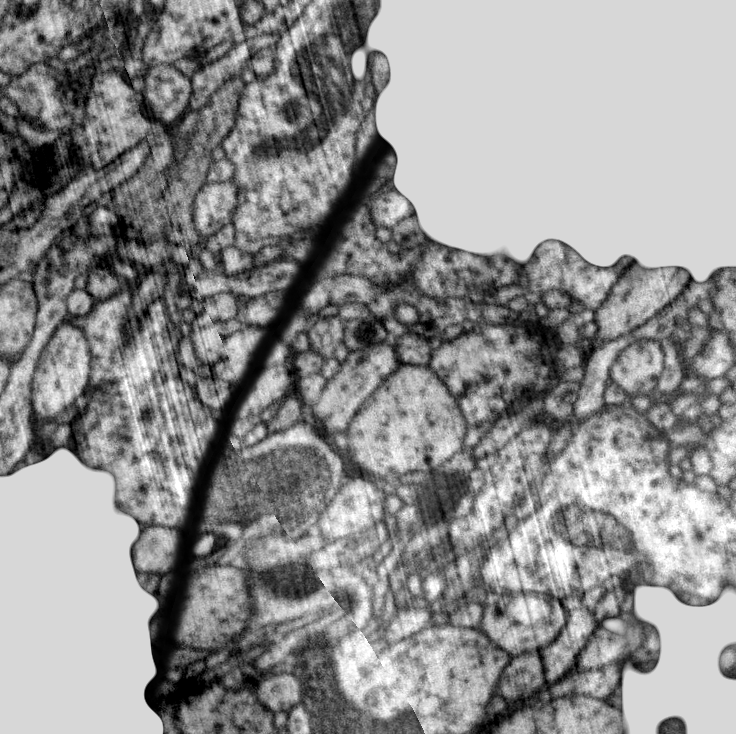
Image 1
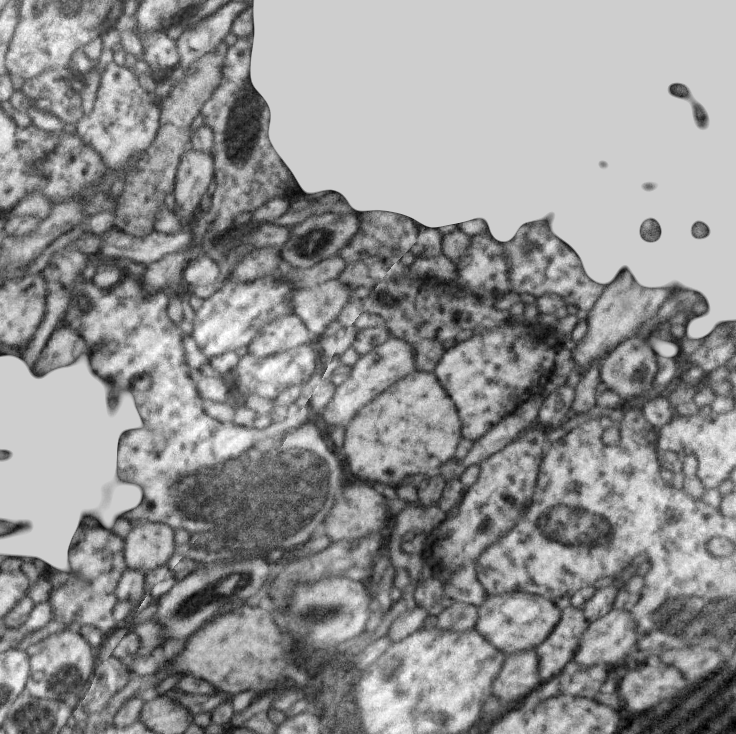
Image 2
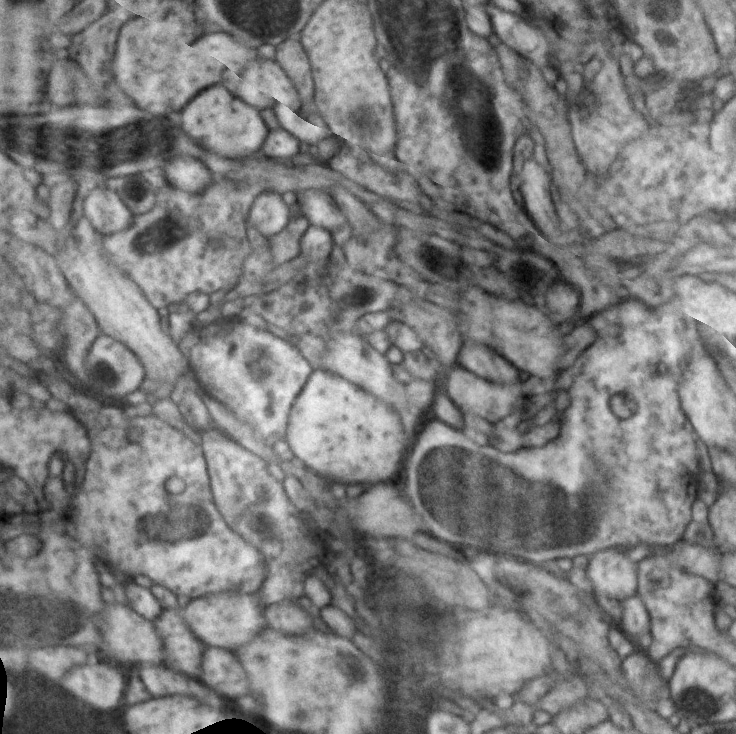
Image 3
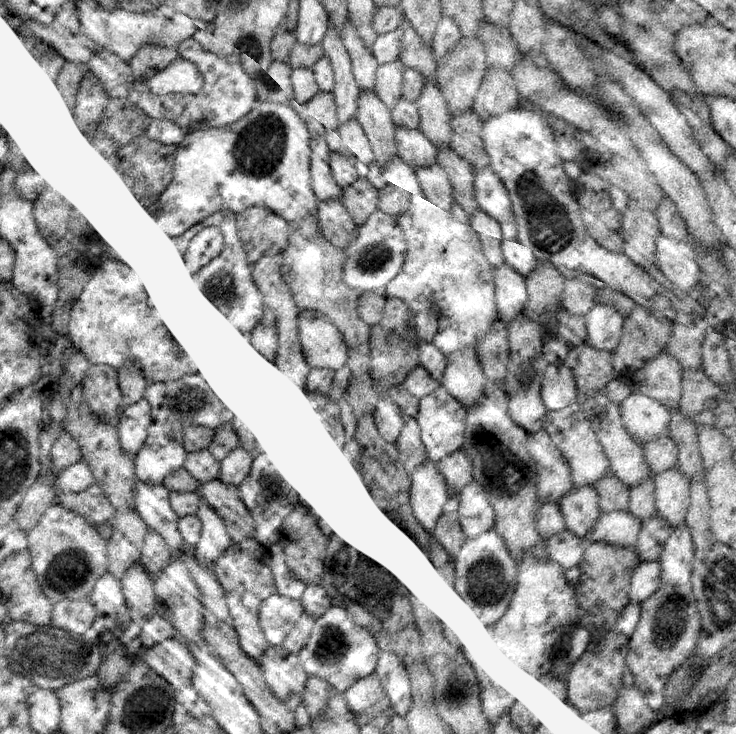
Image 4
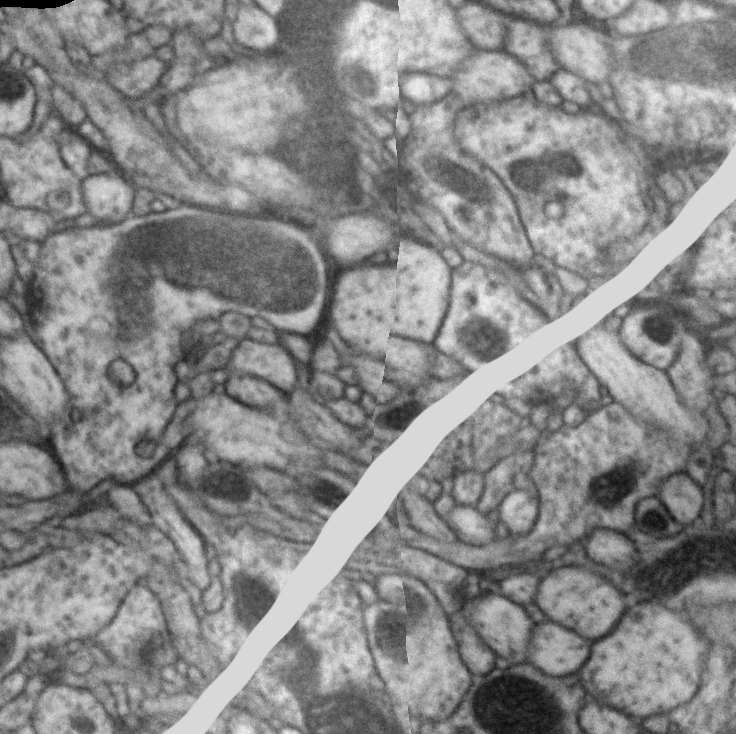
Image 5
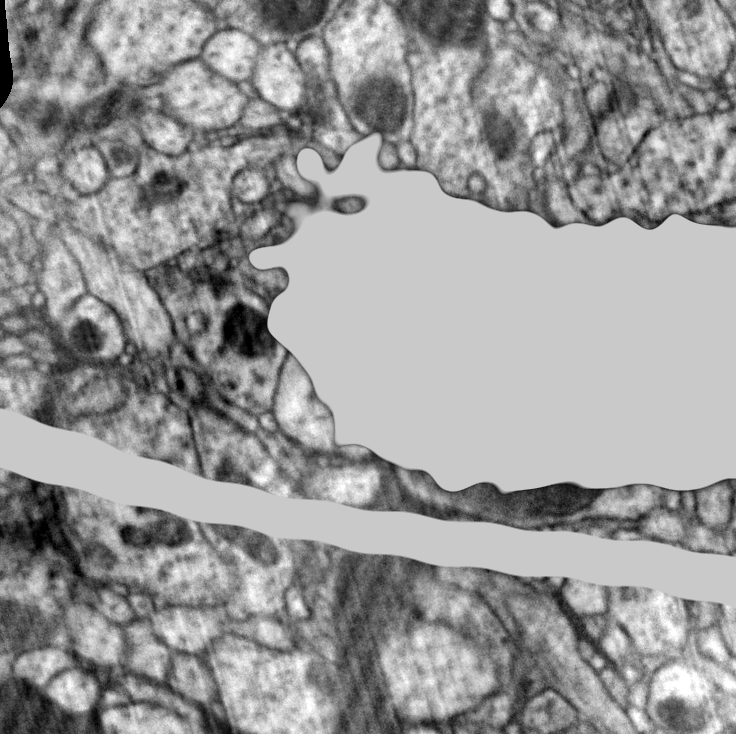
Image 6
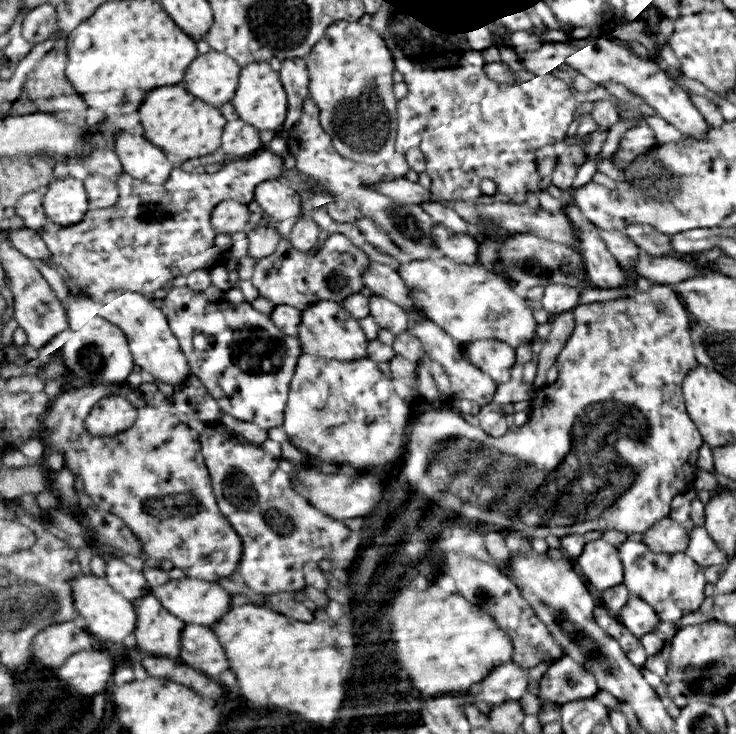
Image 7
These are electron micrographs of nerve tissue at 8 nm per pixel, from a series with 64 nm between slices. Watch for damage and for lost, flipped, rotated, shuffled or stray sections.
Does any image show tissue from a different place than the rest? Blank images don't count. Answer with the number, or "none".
4

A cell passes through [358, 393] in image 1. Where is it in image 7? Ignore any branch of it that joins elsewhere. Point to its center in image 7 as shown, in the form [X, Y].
[329, 331]

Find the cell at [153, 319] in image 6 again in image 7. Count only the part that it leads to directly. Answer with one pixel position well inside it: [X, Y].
[156, 350]

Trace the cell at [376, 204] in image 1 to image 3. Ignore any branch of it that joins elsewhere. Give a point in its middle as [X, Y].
[321, 210]

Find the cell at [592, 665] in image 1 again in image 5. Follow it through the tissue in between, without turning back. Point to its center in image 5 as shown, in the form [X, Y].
[577, 48]

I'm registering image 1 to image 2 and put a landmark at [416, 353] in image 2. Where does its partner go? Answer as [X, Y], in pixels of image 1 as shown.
[408, 346]

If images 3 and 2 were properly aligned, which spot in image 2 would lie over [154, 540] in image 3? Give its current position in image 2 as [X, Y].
[591, 542]

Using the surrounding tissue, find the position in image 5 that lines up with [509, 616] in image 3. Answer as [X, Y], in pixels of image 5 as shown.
[208, 150]

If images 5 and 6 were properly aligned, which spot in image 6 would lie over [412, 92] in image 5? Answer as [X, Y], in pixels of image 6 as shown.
[277, 629]

